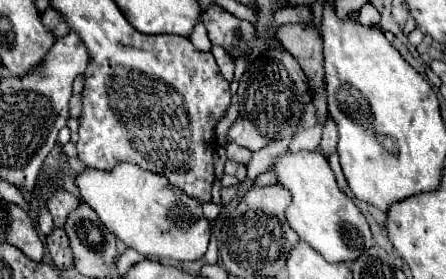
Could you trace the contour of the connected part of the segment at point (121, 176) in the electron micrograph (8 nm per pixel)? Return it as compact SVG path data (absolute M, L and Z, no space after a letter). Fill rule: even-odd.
M117 162L111 170L85 168L77 174L75 186L79 188L81 200L97 212L107 230L125 242L127 248L147 258L173 258L177 262L195 262L205 256L211 238L209 220L205 220L199 200L183 192L177 194L177 188L171 186L165 176L153 174L131 162ZM175 206L187 206L189 220L177 222L173 218Z

